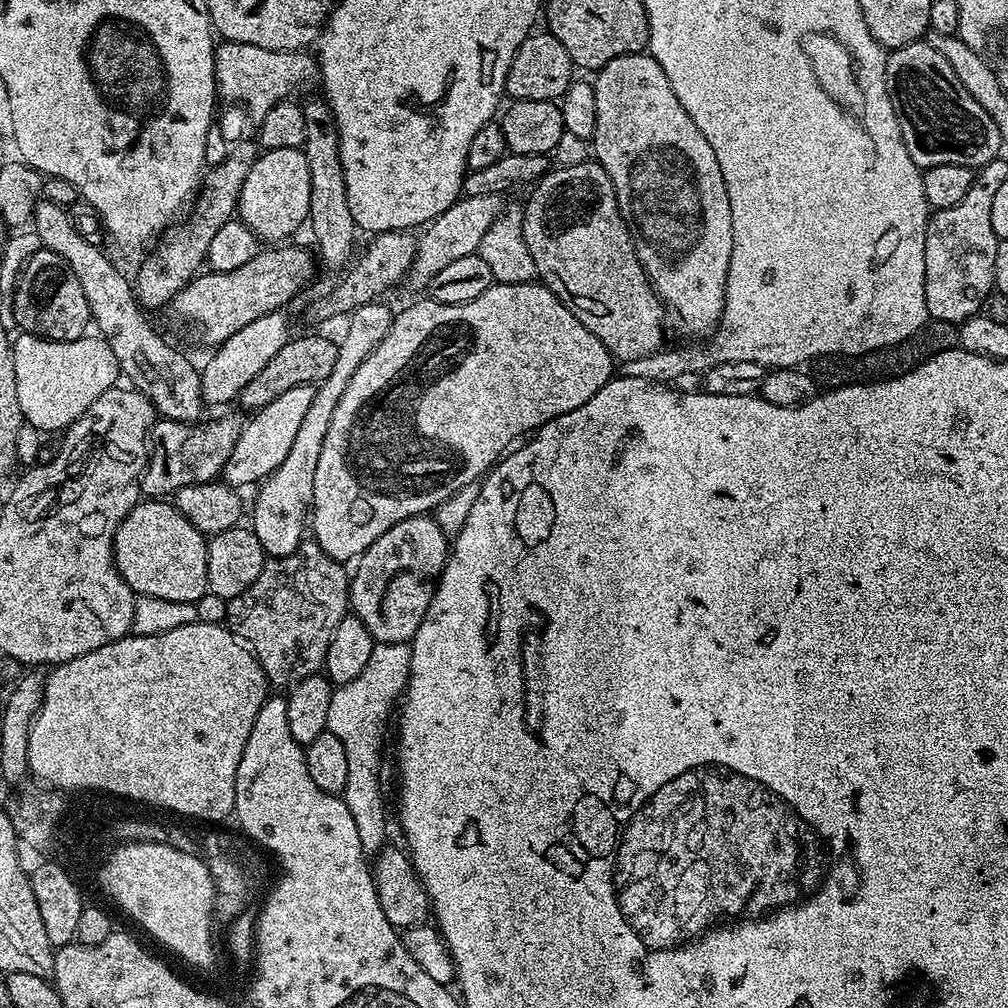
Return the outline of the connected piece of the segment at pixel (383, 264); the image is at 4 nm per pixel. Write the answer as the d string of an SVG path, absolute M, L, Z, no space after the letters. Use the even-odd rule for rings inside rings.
M378 232L371 237L368 249L359 253L358 259L339 277L340 281L325 296L320 296L308 308L312 320L332 320L335 316L347 317L358 306L379 301L383 292L388 292L396 283L408 275L410 266L416 257L415 235L403 232ZM357 263L357 264L356 264ZM356 264L356 265L355 265Z

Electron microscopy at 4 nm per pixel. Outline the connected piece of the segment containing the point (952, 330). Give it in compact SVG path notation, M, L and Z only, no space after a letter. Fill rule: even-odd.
M937 320L935 321L934 327L936 329L932 329L932 326L925 326L910 338L906 338L897 344L892 344L888 348L879 348L873 352L865 352L862 357L862 362L857 357L842 355L821 359L819 361L820 372L826 379L832 380L828 382L834 388L841 388L844 384L859 384L865 377L869 381L891 380L893 376L901 376L910 370L914 370L919 364L926 363L937 352L945 352L946 350L957 347L957 325L947 324L944 320Z

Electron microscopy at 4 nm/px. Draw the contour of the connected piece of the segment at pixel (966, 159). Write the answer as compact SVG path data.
M928 43L907 44L889 51L884 78L898 114L902 142L906 142L910 158L914 158L920 169L966 166L979 170L1001 155L1002 145L994 120L962 86L950 62Z

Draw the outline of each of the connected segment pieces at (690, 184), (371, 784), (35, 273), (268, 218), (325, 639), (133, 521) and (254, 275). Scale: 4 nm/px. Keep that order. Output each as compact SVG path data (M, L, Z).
M633 54L631 56L619 56L610 62L606 62L604 68L595 73L596 97L598 98L598 122L590 141L593 148L596 163L601 164L610 174L610 182L614 182L614 194L620 207L620 213L626 223L628 231L632 233L636 241L636 253L640 264L648 276L648 282L656 295L660 297L665 309L672 312L680 319L680 324L692 336L711 337L720 325L722 310L726 302L726 276L730 270L730 250L734 250L734 226L730 218L730 194L726 190L726 182L722 178L722 170L718 166L718 158L714 158L714 150L710 142L706 142L706 134L694 126L694 118L682 110L682 102L678 102L678 94L670 87L666 73L653 56L647 54Z
M373 643L372 653L362 669L362 674L358 674L354 682L333 687L330 710L326 713L327 731L332 732L334 738L338 738L338 742L342 742L342 747L346 750L346 786L342 799L354 817L354 826L358 826L358 839L362 842L362 850L366 854L375 854L386 844L384 835L388 832L388 816L384 813L384 792L380 789L380 750L384 746L384 727L388 724L388 715L393 715L407 685L411 657L411 643Z
M46 247L39 251L27 257L16 282L12 302L16 328L30 336L41 336L43 340L77 340L89 331L92 319L86 294L74 270L62 257Z
M299 148L264 150L257 155L246 182L242 182L242 194L238 205L239 219L244 221L261 241L284 242L300 227L305 227L310 210L310 166L306 166L306 154Z
M301 542L292 554L265 559L262 574L241 596L227 601L228 631L251 647L269 685L288 690L323 669L330 638L350 608L350 572L344 568L316 543Z
M144 498L135 504L122 518L112 543L112 556L116 559L116 569L120 576L132 587L137 597L166 598L166 602L186 602L195 604L197 600L209 595L206 578L206 554L208 540L204 533L190 526L190 522L176 509L175 503L164 498Z
M272 246L272 248L267 252L267 250L261 250L256 253L254 258L250 258L250 262L246 262L243 266L238 266L238 270L226 270L225 272L213 272L211 270L205 271L203 274L197 274L193 277L191 281L173 299L170 303L170 309L174 315L180 320L185 320L194 331L200 332L200 340L204 344L212 344L211 346L218 346L222 342L226 342L226 338L230 338L230 334L238 334L238 330L242 330L242 326L250 326L250 322L254 322L254 318L262 318L266 314L271 312L281 311L285 306L283 304L288 304L296 295L300 292L300 287L307 282L312 276L312 260L314 264L314 256L311 251L307 252L304 248L284 248L288 246Z

